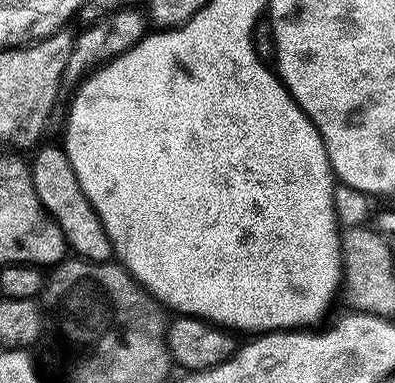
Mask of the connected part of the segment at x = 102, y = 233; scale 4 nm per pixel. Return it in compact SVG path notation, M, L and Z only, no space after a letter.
M43 143L34 150L33 156L35 158L29 161L33 187L47 214L55 220L57 227L61 227L61 235L65 235L68 250L76 258L85 261L111 261L111 240L97 211L93 211L93 203L89 203L85 191L81 191L81 183L77 183L77 175L69 163L66 148L59 146L58 149L55 145Z

